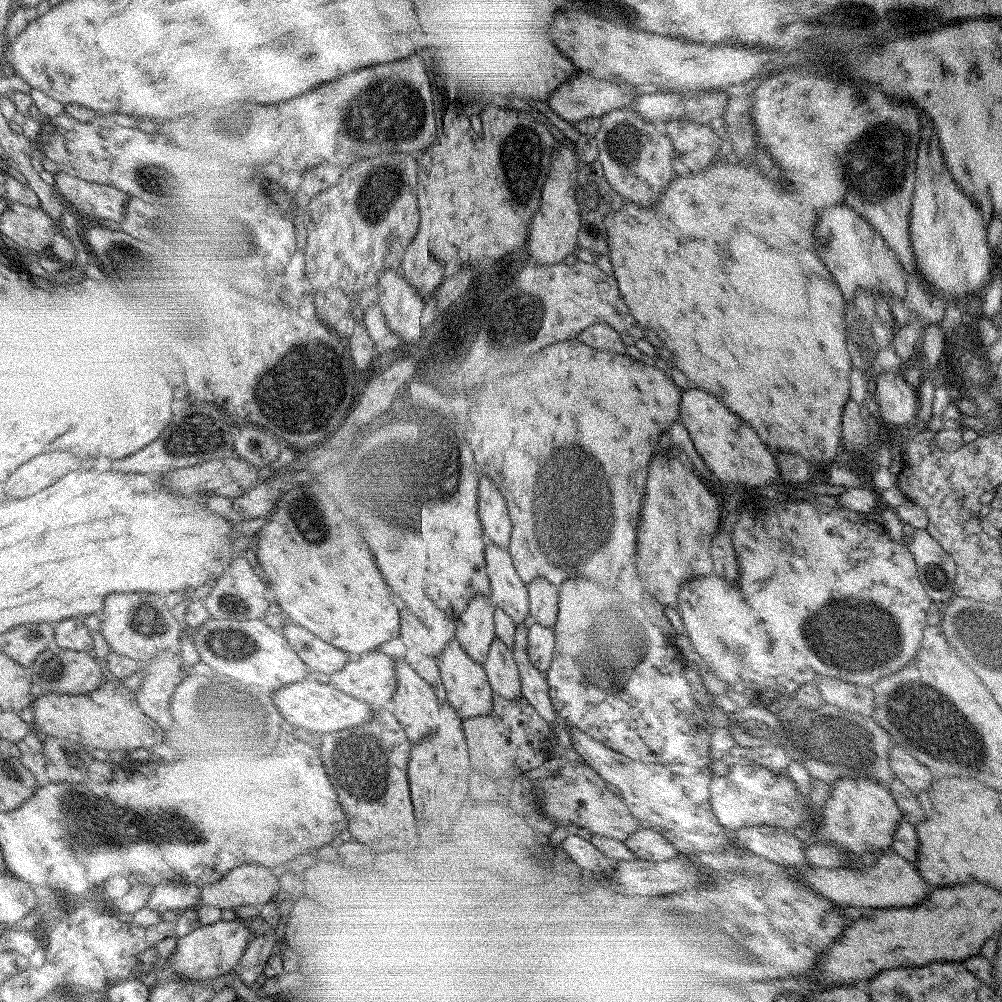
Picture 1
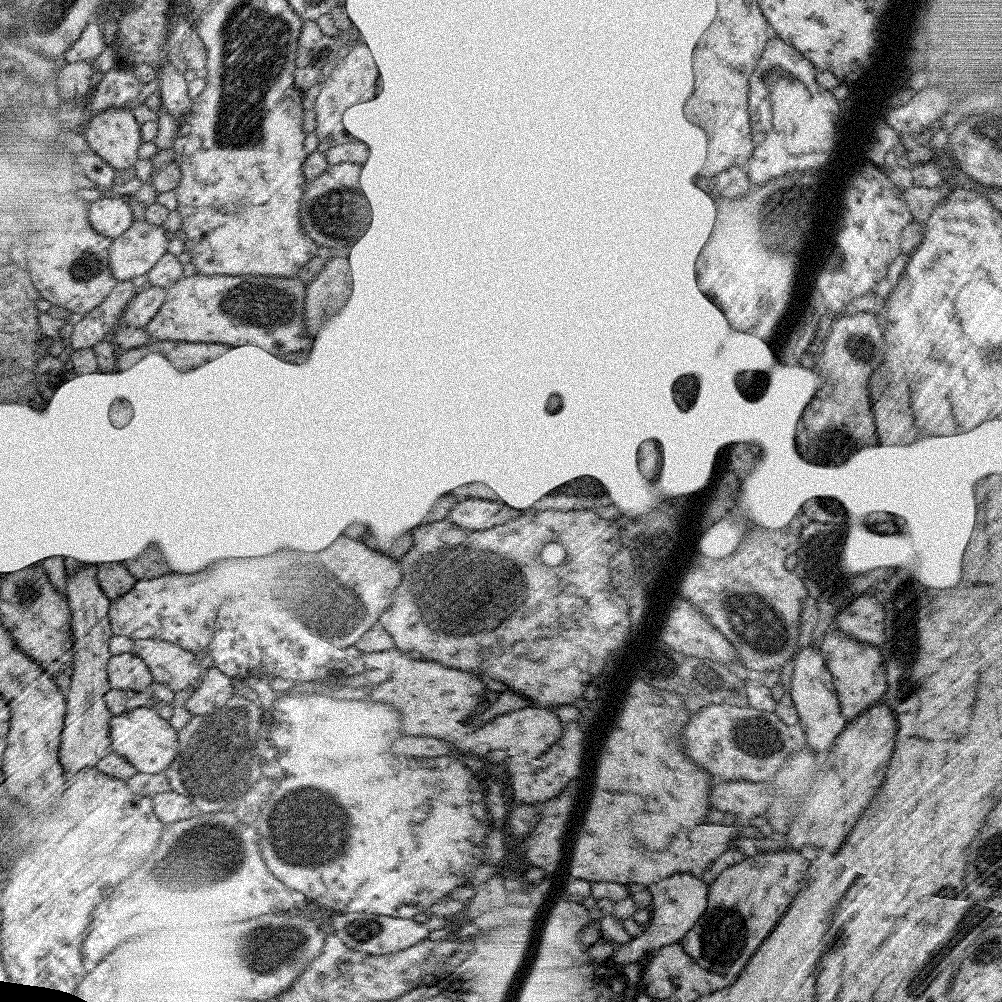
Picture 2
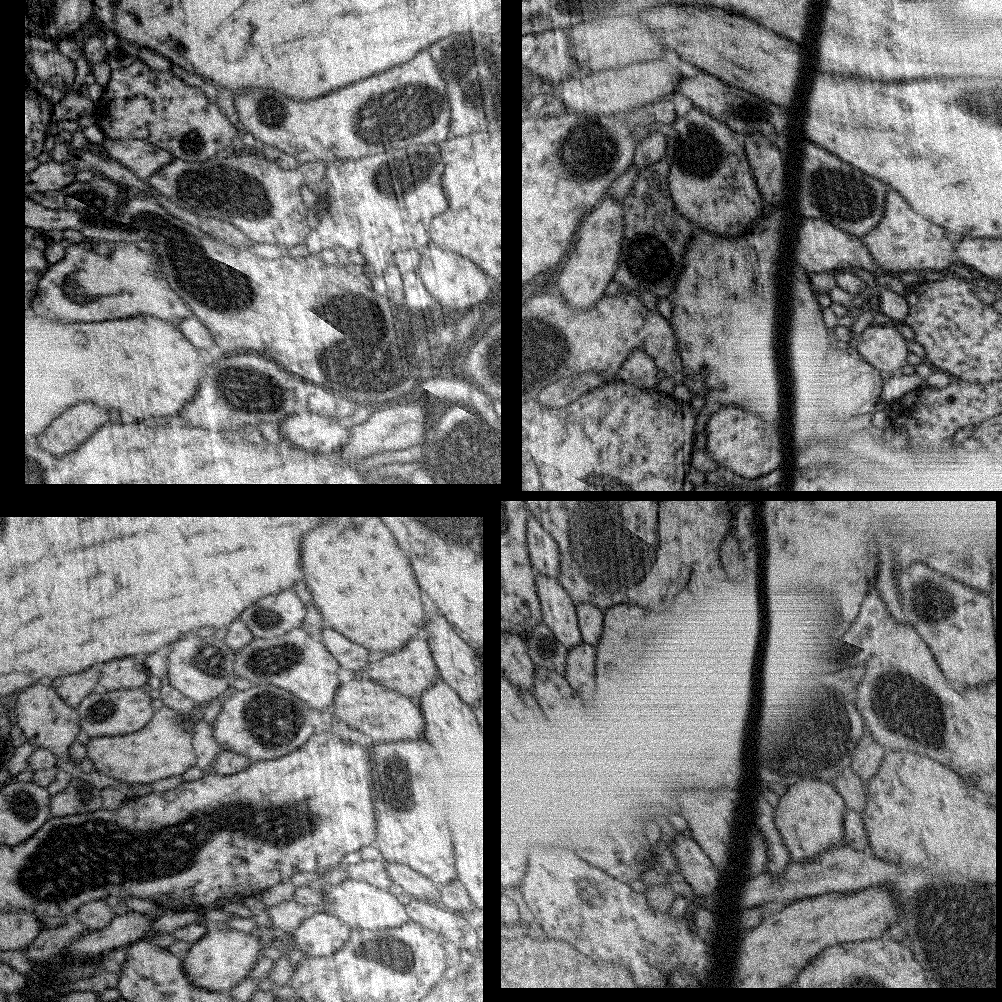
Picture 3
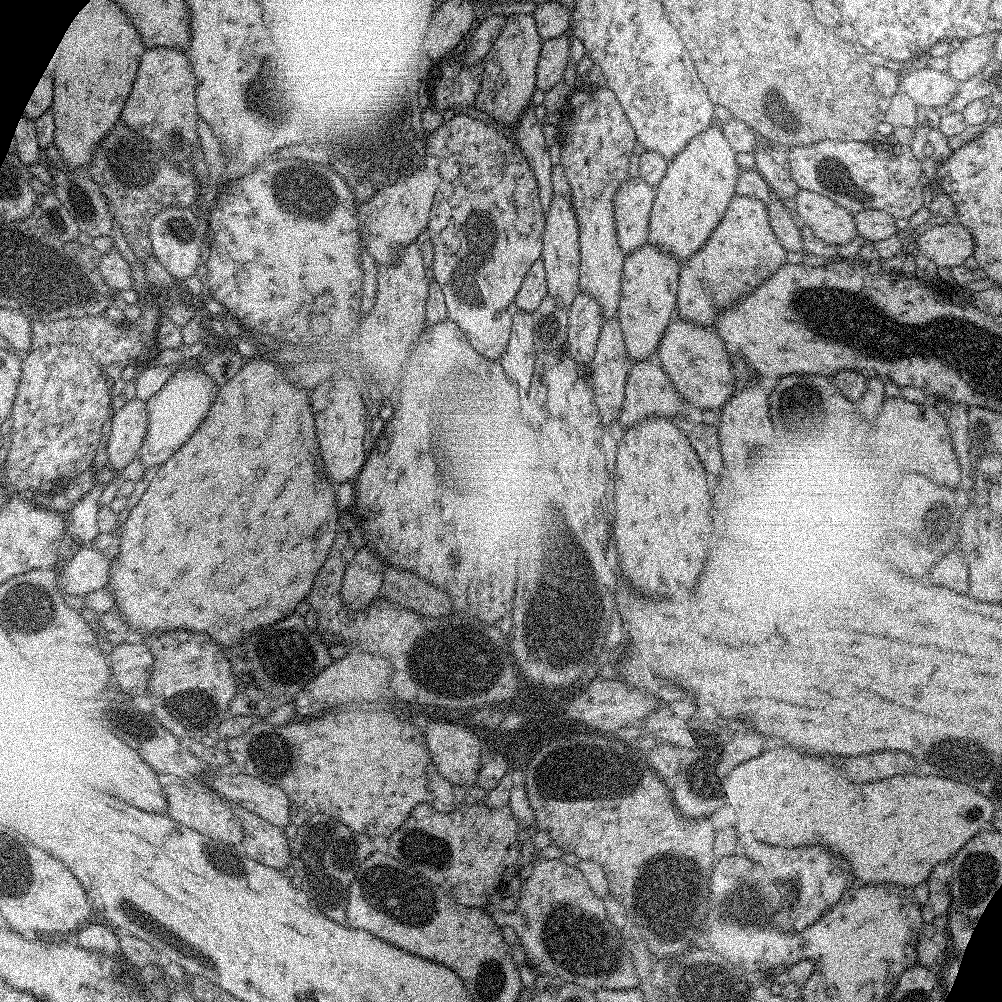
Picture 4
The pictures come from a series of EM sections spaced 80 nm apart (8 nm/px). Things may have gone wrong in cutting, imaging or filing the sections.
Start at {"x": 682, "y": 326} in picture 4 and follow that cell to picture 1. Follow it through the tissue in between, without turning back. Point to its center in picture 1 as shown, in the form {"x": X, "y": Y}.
{"x": 319, "y": 707}

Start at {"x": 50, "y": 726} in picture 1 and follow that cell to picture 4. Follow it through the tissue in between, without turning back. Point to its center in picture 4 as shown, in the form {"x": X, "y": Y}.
{"x": 903, "y": 431}

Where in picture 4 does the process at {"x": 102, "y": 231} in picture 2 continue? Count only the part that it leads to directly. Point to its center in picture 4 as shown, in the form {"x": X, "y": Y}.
{"x": 874, "y": 224}

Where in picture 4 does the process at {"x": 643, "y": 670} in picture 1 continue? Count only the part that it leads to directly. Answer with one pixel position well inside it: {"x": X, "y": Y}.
{"x": 482, "y": 226}

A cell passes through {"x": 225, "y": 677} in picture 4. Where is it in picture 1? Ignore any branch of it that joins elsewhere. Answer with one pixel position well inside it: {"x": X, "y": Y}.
{"x": 634, "y": 157}

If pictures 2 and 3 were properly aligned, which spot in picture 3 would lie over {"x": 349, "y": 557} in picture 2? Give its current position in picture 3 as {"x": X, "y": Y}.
{"x": 616, "y": 649}

